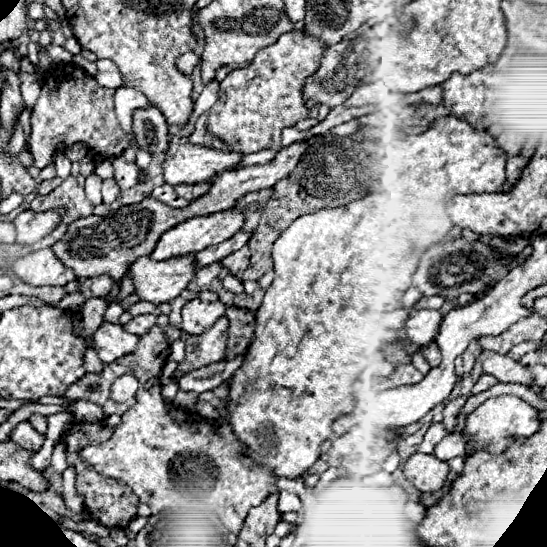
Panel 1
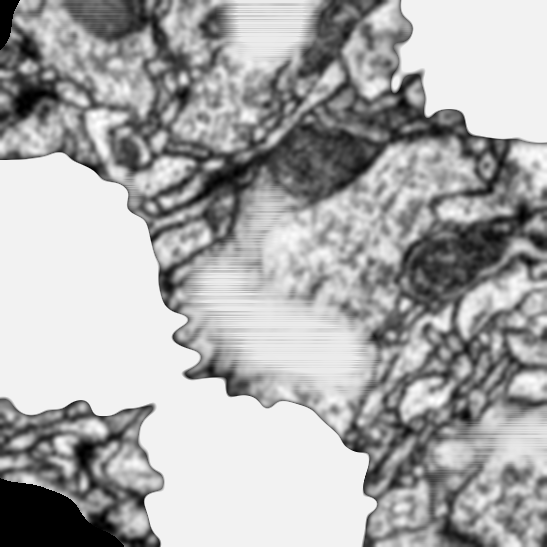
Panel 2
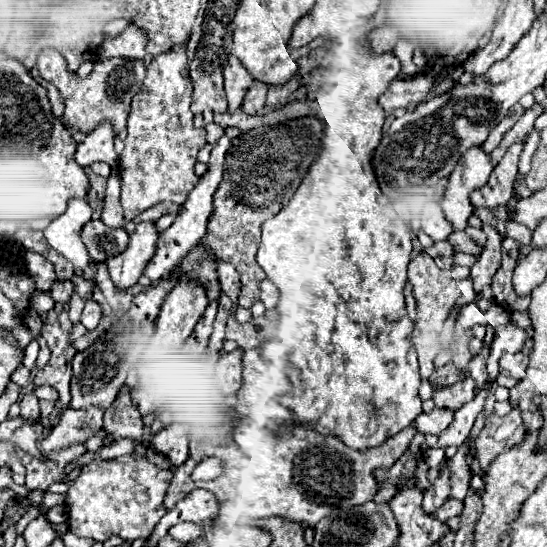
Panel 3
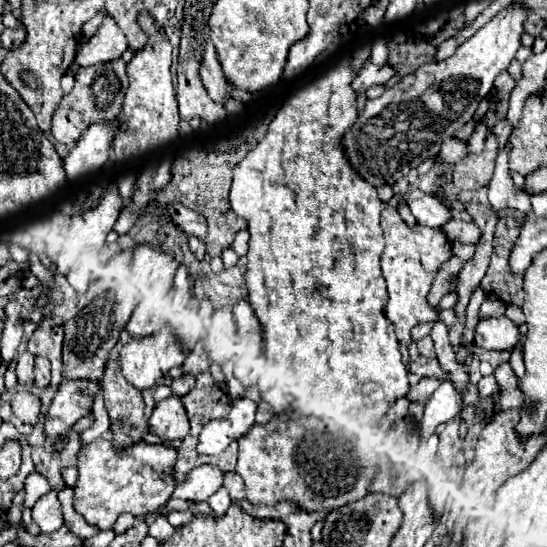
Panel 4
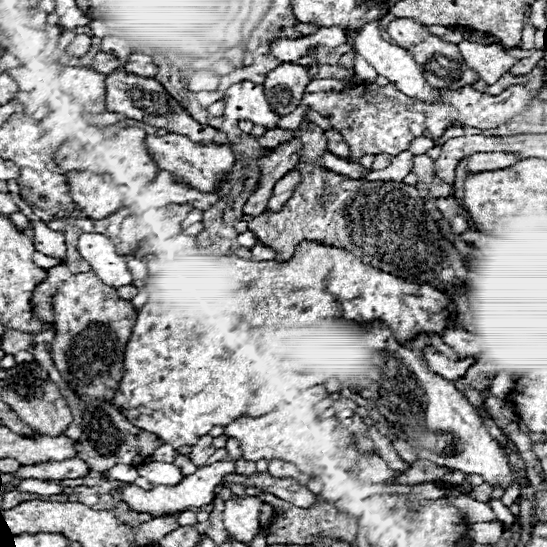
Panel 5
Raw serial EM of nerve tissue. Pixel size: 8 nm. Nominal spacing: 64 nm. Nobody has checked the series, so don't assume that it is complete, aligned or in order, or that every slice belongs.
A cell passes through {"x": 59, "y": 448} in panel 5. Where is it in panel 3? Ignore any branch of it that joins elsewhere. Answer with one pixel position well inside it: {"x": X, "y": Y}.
{"x": 418, "y": 530}

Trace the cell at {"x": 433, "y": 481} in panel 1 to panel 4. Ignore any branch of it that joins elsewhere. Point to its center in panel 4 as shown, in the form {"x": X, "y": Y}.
{"x": 502, "y": 333}

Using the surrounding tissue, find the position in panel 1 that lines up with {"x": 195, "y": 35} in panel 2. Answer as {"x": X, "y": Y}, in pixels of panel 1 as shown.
{"x": 235, "y": 31}

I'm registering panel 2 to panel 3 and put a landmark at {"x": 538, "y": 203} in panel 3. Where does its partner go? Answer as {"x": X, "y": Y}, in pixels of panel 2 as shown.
{"x": 545, "y": 351}

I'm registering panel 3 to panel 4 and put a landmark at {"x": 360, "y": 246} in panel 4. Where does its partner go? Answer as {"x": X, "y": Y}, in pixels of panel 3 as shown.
{"x": 388, "y": 282}

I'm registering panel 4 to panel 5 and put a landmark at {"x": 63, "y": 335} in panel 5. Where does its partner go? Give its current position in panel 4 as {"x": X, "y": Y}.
{"x": 296, "y": 490}

